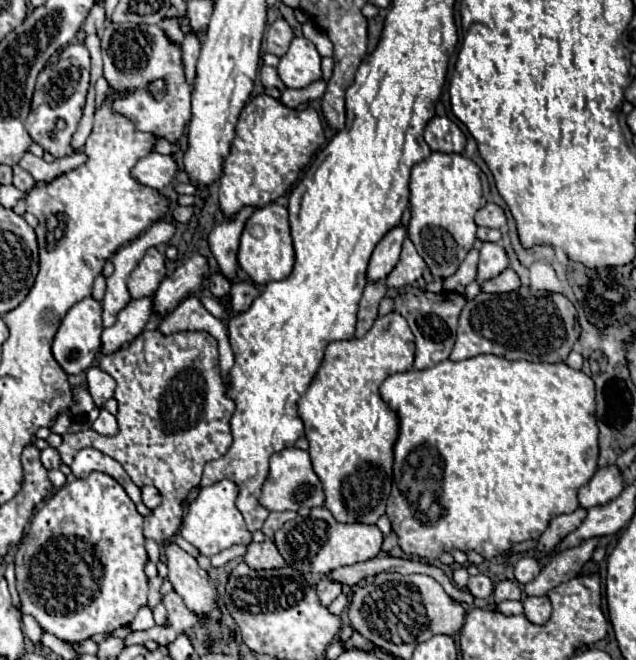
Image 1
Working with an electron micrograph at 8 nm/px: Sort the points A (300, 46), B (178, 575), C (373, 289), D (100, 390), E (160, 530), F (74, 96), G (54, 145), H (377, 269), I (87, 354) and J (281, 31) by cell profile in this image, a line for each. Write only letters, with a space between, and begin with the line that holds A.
A
B
C
D
E
F G
H
I
J

